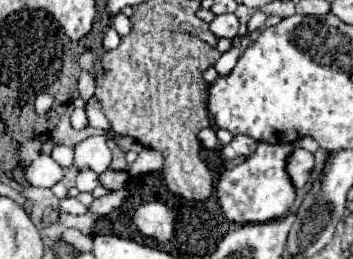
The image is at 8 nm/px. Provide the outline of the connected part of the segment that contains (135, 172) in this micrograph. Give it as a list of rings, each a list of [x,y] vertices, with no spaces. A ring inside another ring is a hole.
[[[143,149],[137,157],[137,161],[131,165],[129,173],[133,177],[139,177],[139,175],[147,175],[147,173],[153,173],[153,171],[159,171],[163,167],[163,155],[157,153],[155,149]]]

